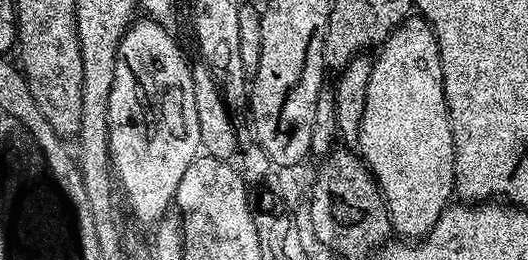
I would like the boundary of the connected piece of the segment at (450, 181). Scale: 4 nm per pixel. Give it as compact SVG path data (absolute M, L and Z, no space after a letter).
M411 17L404 20L377 48L356 150L378 182L390 214L393 234L406 241L423 239L443 211L451 206L454 195L454 142L442 84L440 49L434 30L425 19Z

